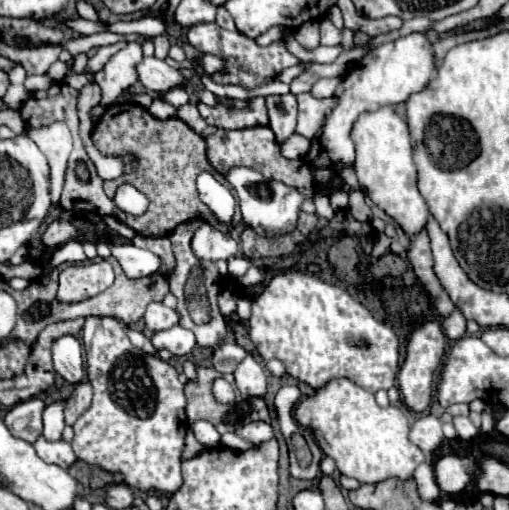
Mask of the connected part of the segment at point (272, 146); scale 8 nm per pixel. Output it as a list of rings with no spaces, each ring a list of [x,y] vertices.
[[[252,126],[246,130],[216,130],[210,138],[206,138],[206,144],[208,144],[208,160],[220,174],[224,174],[232,166],[254,168],[270,180],[280,180],[288,186],[294,186],[304,196],[302,210],[308,214],[316,212],[314,210],[314,178],[308,164],[302,160],[286,160],[278,150],[278,142],[270,126]]]

